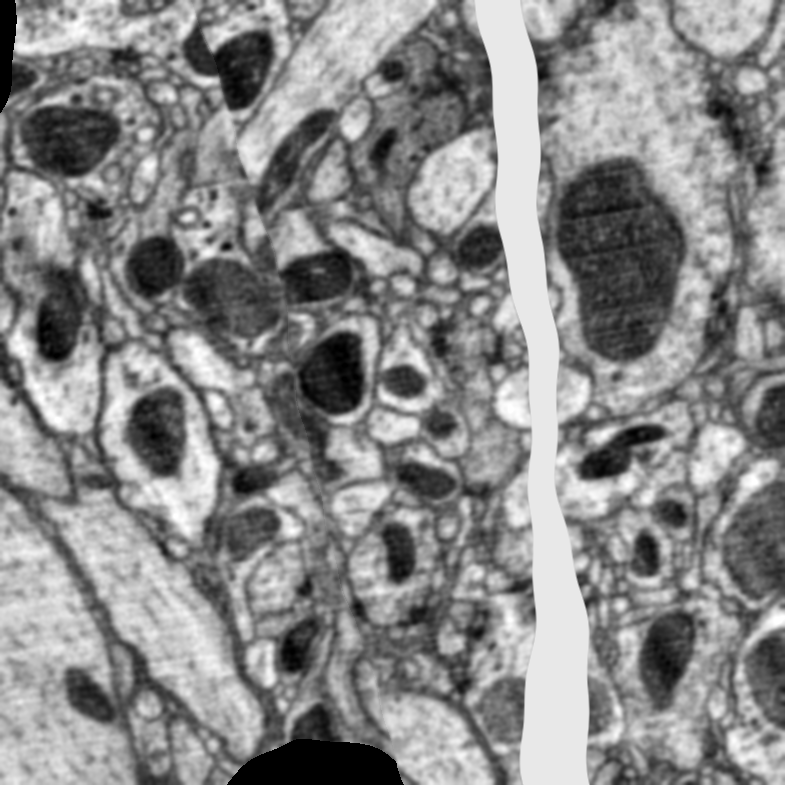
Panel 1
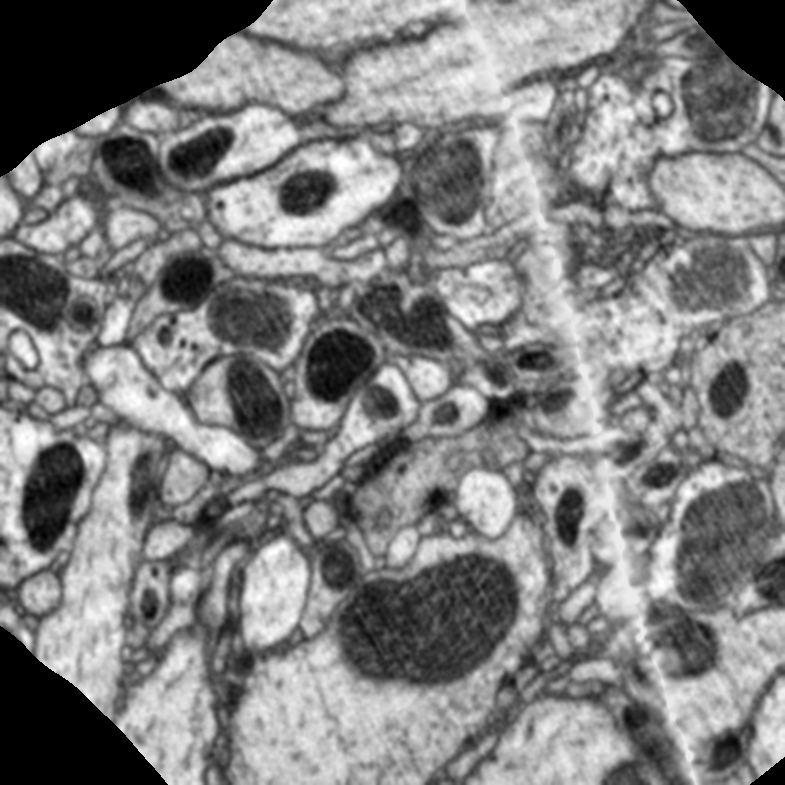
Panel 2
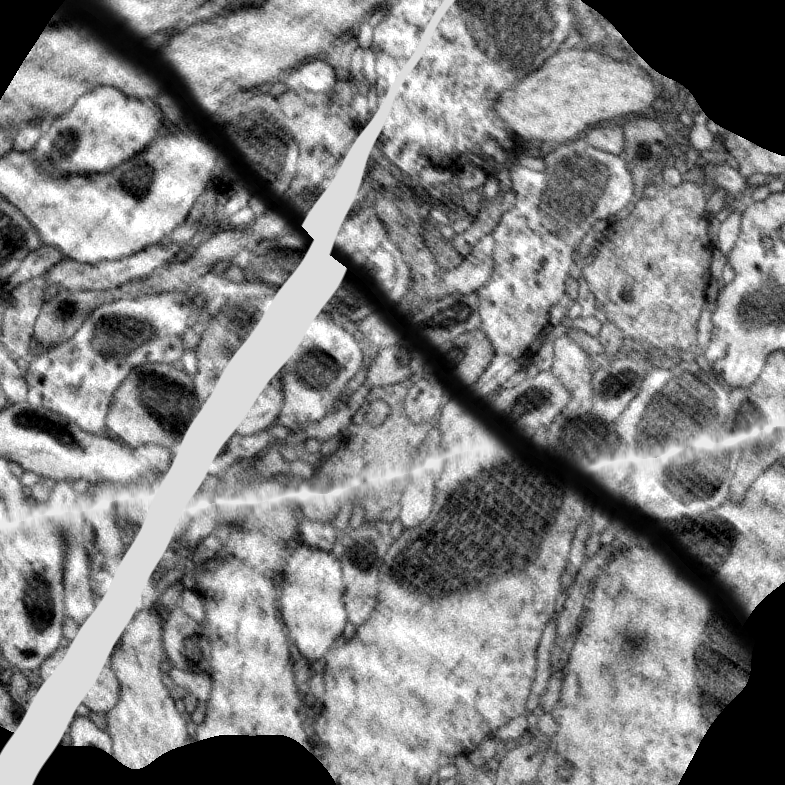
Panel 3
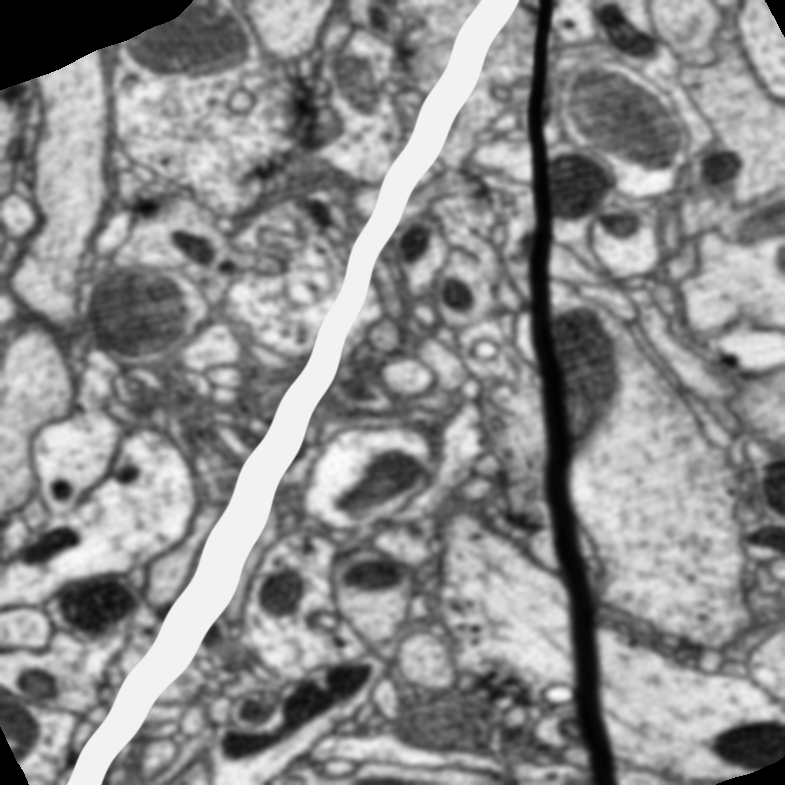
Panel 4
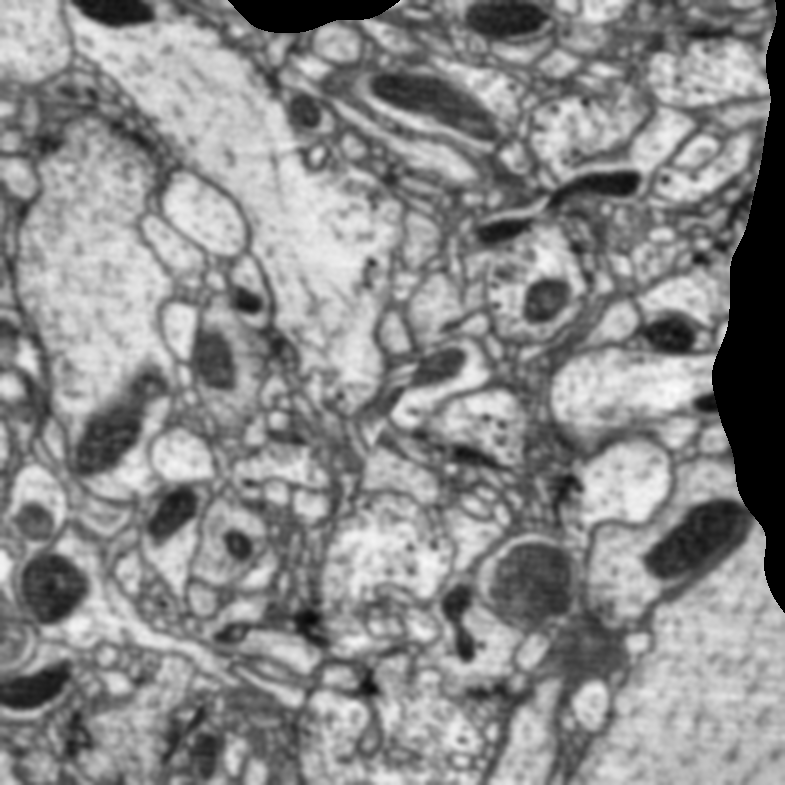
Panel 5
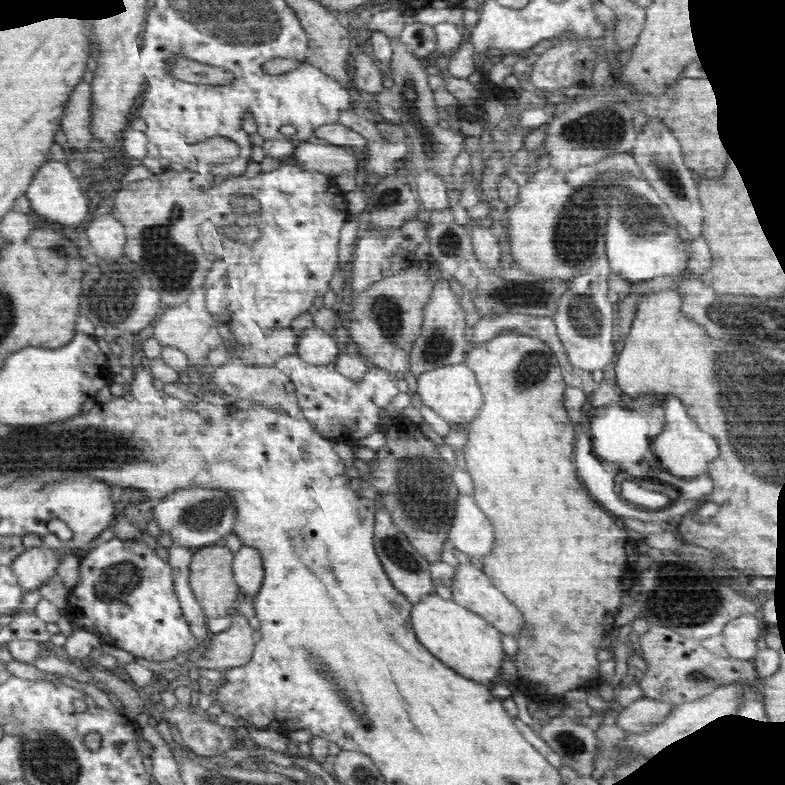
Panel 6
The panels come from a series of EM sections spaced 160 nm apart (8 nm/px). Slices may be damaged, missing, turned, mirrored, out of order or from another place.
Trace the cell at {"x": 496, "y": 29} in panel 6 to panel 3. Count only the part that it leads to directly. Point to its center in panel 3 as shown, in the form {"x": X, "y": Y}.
{"x": 778, "y": 297}

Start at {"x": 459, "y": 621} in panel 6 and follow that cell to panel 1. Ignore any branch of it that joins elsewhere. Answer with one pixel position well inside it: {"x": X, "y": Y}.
{"x": 452, "y": 180}

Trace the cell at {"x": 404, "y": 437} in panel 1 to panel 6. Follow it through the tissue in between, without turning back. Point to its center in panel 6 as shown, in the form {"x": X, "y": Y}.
{"x": 315, "y": 347}

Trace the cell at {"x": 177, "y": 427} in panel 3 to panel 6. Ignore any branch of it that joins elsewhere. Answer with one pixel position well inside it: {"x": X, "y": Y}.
{"x": 211, "y": 578}

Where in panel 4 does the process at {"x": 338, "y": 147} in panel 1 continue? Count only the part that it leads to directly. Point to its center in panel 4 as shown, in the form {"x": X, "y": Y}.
{"x": 424, "y": 660}

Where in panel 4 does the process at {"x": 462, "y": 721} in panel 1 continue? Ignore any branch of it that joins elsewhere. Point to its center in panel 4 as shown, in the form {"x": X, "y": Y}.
{"x": 289, "y": 0}

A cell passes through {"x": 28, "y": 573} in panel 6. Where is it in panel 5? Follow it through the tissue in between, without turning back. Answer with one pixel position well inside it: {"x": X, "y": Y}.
{"x": 620, "y": 319}

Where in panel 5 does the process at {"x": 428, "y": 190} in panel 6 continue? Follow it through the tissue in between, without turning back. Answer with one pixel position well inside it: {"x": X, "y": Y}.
{"x": 128, "y": 742}

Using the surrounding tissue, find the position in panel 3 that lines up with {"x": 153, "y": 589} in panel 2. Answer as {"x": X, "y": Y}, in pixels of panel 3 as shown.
{"x": 191, "y": 629}

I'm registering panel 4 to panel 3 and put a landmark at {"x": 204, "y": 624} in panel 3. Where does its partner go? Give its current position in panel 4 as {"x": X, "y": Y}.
{"x": 559, "y": 697}

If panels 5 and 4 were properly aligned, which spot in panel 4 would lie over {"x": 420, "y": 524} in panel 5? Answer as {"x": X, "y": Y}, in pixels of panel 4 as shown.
{"x": 275, "y": 342}

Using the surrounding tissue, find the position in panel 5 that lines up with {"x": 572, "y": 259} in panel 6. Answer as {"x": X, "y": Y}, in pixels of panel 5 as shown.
{"x": 42, "y": 570}

